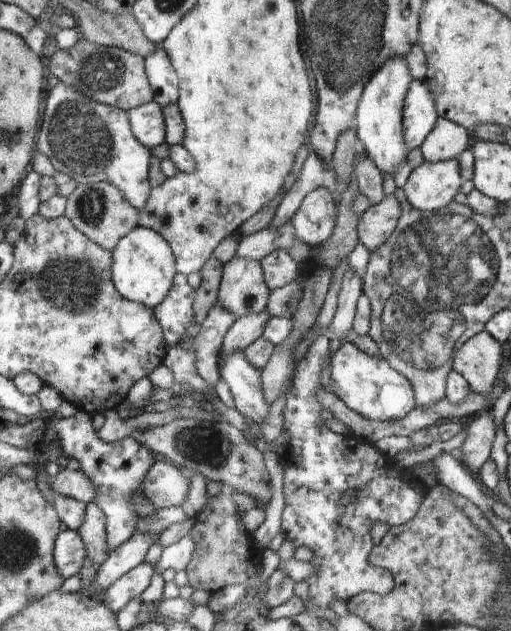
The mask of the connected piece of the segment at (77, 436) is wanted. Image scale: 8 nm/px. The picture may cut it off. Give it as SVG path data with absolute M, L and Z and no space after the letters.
M76 411L74 415L59 419L51 417L42 421L42 430L53 433L58 437L61 454L65 457L73 457L79 462L79 471L85 473L85 477L91 481L95 489L93 503L103 511L106 521L107 549L109 552L117 549L131 539L139 515L131 505L131 497L137 489L142 490L143 481L147 473L157 461L155 452L147 445L141 445L133 436L124 437L114 442L104 442L97 435L93 426L92 417L83 411Z

